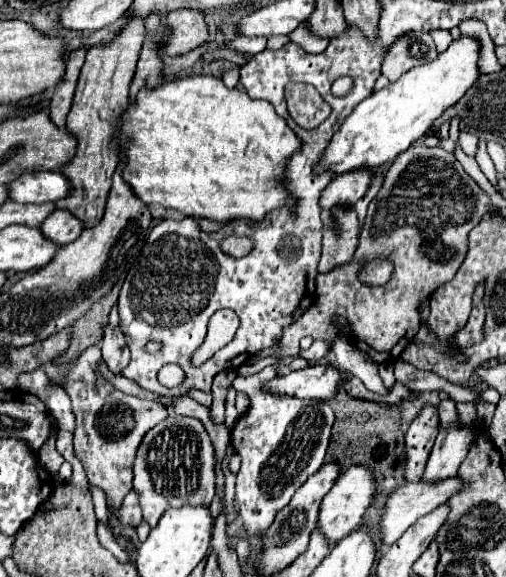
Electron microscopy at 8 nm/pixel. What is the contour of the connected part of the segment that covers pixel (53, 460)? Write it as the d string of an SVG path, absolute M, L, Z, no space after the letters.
M53 431L51 433L51 437L47 439L47 443L41 447L41 465L49 471L49 473L57 473L59 471L59 467L63 465L63 457L59 455L59 451L55 449L55 437L57 437L57 433Z

